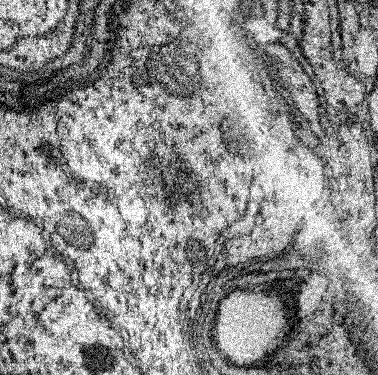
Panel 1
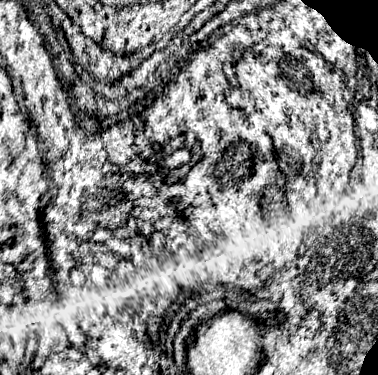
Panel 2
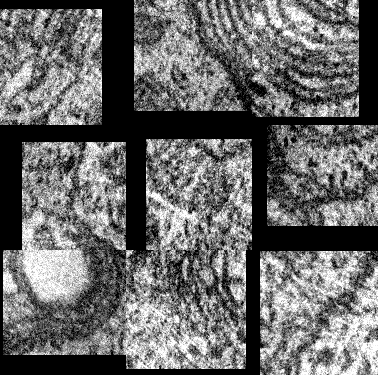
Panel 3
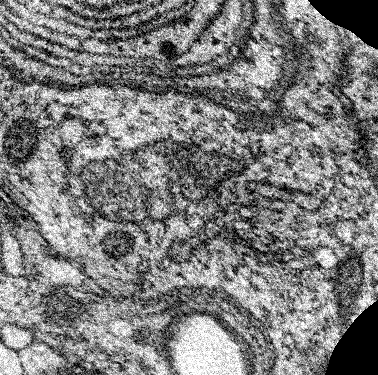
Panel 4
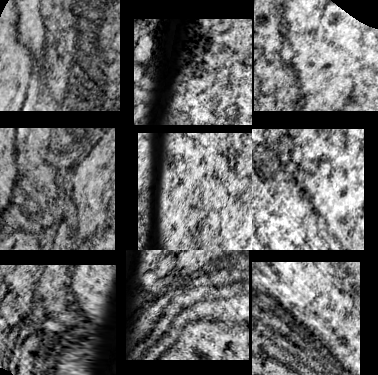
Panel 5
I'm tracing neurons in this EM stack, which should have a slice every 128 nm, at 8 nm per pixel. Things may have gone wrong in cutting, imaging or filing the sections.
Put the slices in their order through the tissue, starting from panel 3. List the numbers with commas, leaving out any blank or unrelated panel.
3, 4, 2, 5, 1

